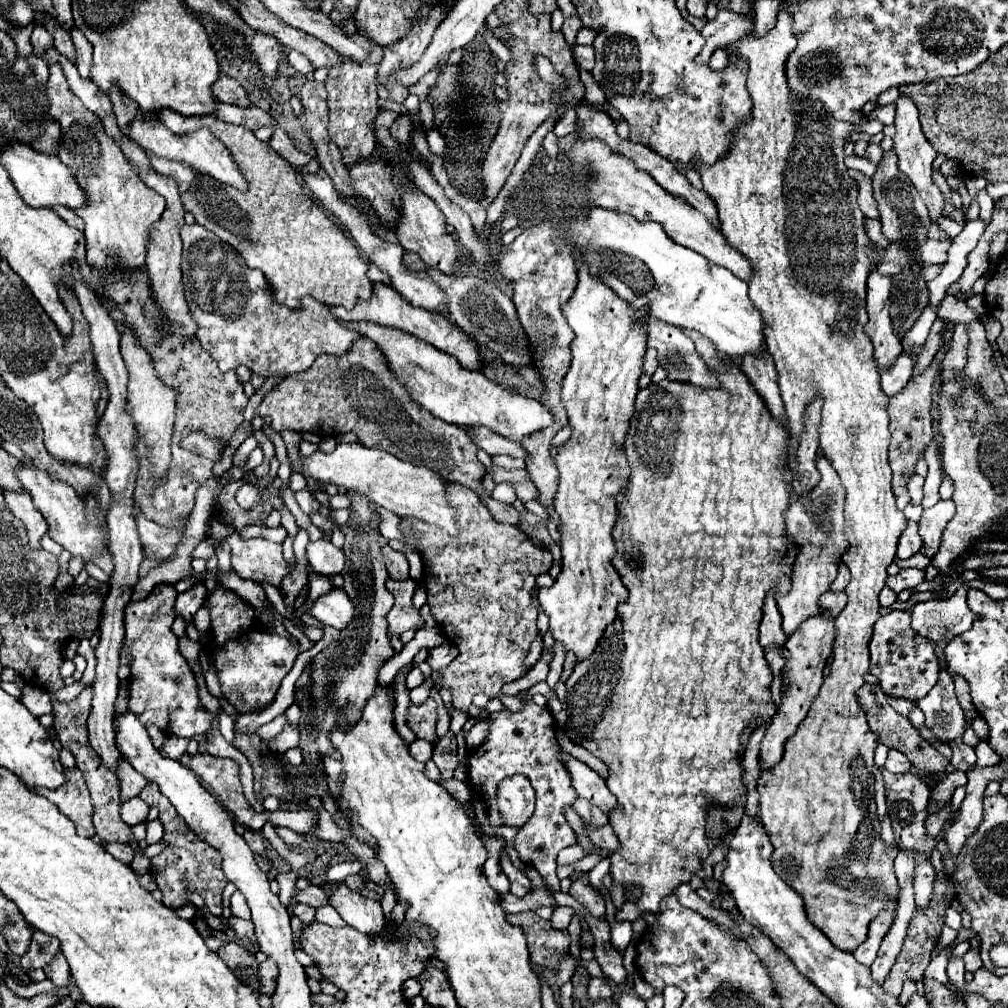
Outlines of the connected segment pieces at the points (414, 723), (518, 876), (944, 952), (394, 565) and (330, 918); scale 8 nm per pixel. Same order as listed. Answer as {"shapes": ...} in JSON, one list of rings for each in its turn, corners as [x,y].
{"shapes":[[[[430,697],[422,705],[410,705],[406,715],[406,725],[420,739],[428,739],[428,741],[436,741],[436,721],[438,721],[438,713],[436,713],[434,697]]],[[[506,851],[502,853],[500,864],[511,883],[518,882],[523,885],[528,891],[531,889],[530,880],[527,878],[525,873],[512,865]]],[[[952,946],[942,948],[938,955],[932,959],[925,970],[924,978],[936,979],[944,985],[948,985],[948,975],[946,974],[946,968],[949,963],[949,954],[951,952]]],[[[388,545],[382,547],[382,553],[384,553],[384,559],[386,559],[386,569],[388,569],[390,579],[396,579],[396,581],[406,581],[406,579],[410,579],[410,577],[408,577],[408,561],[406,561],[404,553],[394,551],[394,549],[388,547]]],[[[332,905],[320,907],[316,911],[316,921],[322,921],[322,923],[326,923],[330,927],[344,927],[346,925],[346,921],[340,917],[340,913]]]]}

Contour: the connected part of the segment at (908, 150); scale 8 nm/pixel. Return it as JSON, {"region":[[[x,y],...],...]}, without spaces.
{"region":[[[900,95],[900,99],[896,101],[896,135],[894,135],[894,151],[898,155],[898,169],[914,183],[916,191],[920,193],[920,197],[924,199],[928,211],[930,211],[930,219],[932,223],[938,223],[940,217],[944,217],[944,195],[940,193],[940,189],[934,185],[932,179],[932,163],[936,159],[936,151],[934,147],[928,143],[928,139],[924,137],[922,129],[920,129],[920,121],[918,121],[918,109],[912,103],[910,97]]]}

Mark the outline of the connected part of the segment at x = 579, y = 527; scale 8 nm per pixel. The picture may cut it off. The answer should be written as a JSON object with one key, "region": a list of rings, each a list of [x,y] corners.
{"region":[[[580,263],[578,285],[576,285],[572,299],[564,305],[564,315],[576,337],[570,345],[572,365],[564,377],[562,391],[560,391],[564,409],[568,413],[568,425],[572,427],[572,435],[570,435],[570,441],[566,441],[558,449],[558,455],[554,457],[558,473],[560,473],[554,507],[562,523],[562,529],[560,529],[562,533],[562,571],[556,577],[556,583],[552,587],[540,589],[538,601],[544,613],[550,617],[552,637],[564,647],[566,653],[572,651],[576,655],[576,661],[580,663],[594,653],[604,629],[612,625],[616,619],[616,607],[628,599],[628,591],[624,583],[620,581],[620,575],[610,563],[614,555],[612,527],[618,517],[616,501],[612,499],[612,495],[620,493],[620,489],[628,485],[628,477],[630,477],[628,461],[624,459],[620,441],[624,439],[628,421],[632,417],[634,399],[638,393],[638,377],[642,375],[642,357],[646,353],[646,331],[644,327],[638,327],[636,321],[648,315],[644,311],[630,309],[628,303],[616,297],[610,287],[606,287],[600,279],[592,277],[588,273],[588,265],[584,263]]]}

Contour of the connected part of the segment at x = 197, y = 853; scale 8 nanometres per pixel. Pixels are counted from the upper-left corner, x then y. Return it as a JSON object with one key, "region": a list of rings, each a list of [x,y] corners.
{"region":[[[150,783],[148,787],[144,787],[144,791],[140,793],[140,799],[144,799],[146,805],[156,807],[160,811],[158,819],[164,825],[164,839],[168,841],[168,847],[160,855],[152,857],[152,869],[150,869],[152,877],[158,883],[158,889],[164,895],[162,903],[170,909],[178,909],[184,903],[188,903],[186,899],[188,895],[198,893],[204,899],[204,905],[210,909],[210,913],[220,917],[222,915],[222,891],[228,883],[220,865],[222,863],[220,853],[212,849],[208,843],[200,841],[196,833],[192,833],[192,829],[184,823],[184,819],[174,811],[174,805],[170,805],[170,801],[160,793],[158,785]]]}

